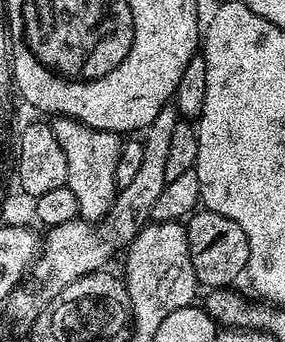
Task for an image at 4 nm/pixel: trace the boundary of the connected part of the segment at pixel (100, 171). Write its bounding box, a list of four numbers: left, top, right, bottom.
[51,116,122,224]

